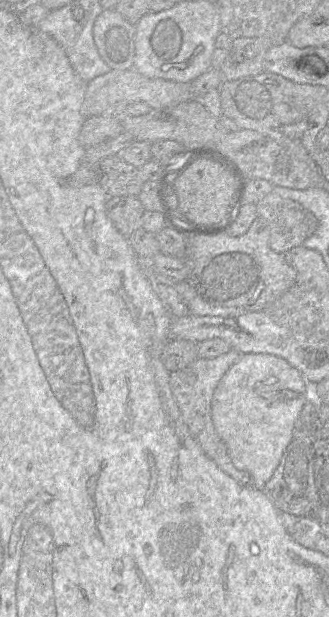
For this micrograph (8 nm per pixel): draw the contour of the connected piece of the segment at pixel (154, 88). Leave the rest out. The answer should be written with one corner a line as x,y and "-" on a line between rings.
129,69
129,70
111,70
110,72
98,76
95,79
91,80
90,82
87,83
87,87
86,87
86,92
85,92
85,96
84,96
84,101
82,104
82,113
86,118
89,117
94,117
94,116
104,116
104,117
115,117
115,118
122,118
124,116
131,116
131,115
125,115
125,111
126,108
136,102
144,102
146,104
148,104
152,109
162,109
162,108
167,108
167,107
171,107
174,105
177,105
179,103
182,102
186,102
189,101
191,99
193,99
193,95
192,95
192,86
191,83
186,83
186,82
175,82
175,81
170,81
170,80
164,80
164,79
159,79
159,78
148,78
145,77
143,75
141,75
140,73
138,73
136,70
134,69

